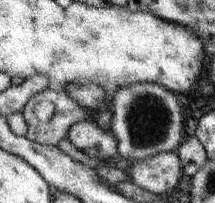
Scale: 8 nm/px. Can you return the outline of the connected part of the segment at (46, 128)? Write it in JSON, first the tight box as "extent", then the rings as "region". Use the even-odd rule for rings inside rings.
{"extent":[22,86,92,146],"region":[[[50,86],[32,96],[22,112],[28,124],[25,136],[40,145],[55,146],[72,124],[90,120],[92,111],[81,107],[63,88]]]}

